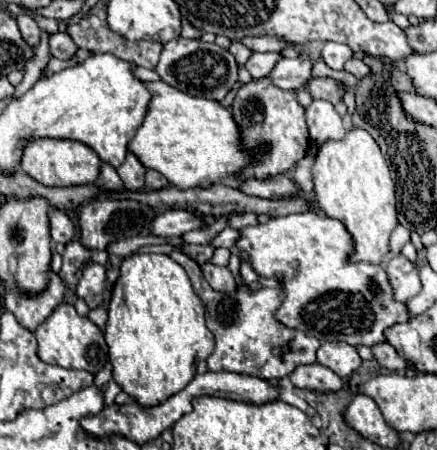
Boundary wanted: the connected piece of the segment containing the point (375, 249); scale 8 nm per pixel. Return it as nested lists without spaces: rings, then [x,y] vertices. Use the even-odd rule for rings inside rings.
[[[352,129],[342,141],[320,145],[314,163],[314,193],[320,211],[326,217],[340,219],[354,239],[354,251],[348,261],[382,263],[390,251],[390,235],[398,225],[398,211],[388,163],[368,131]]]

